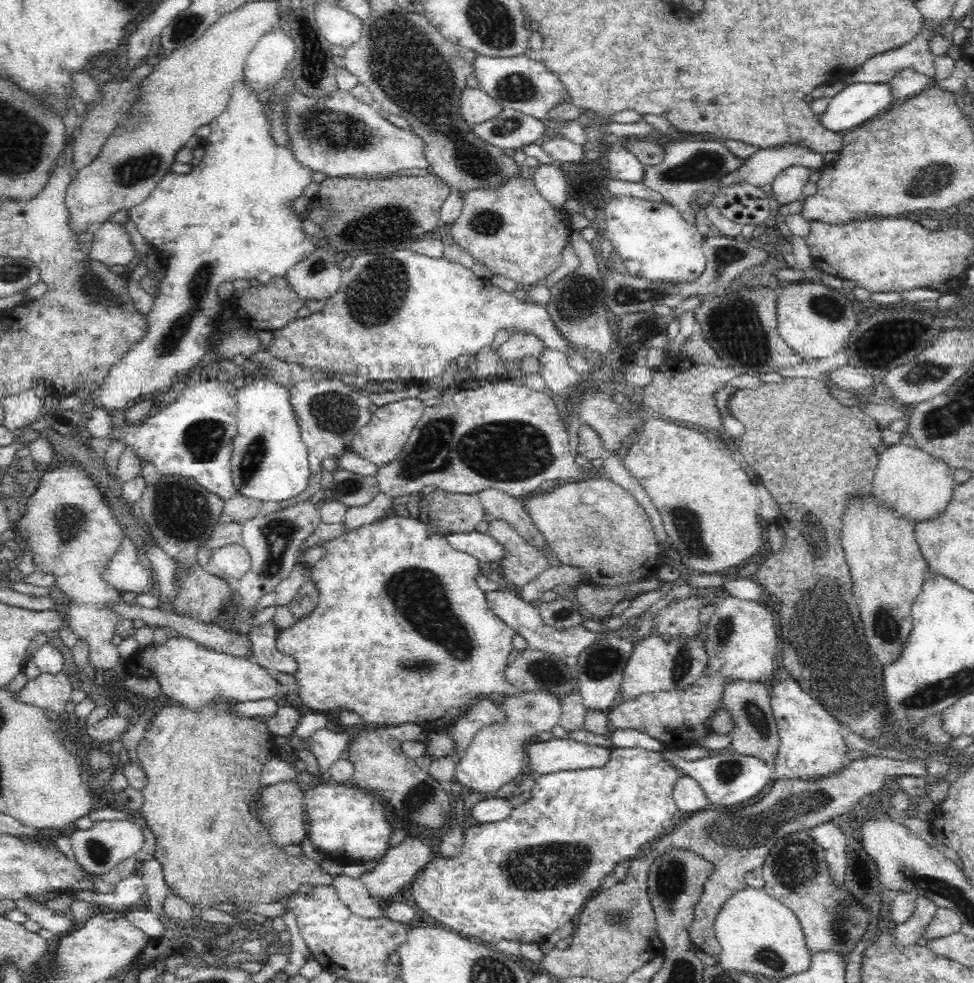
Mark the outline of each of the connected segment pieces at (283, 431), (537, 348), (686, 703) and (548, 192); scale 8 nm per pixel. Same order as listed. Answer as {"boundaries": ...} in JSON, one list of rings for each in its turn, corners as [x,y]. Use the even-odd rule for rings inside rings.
{"boundaries":[[[[261,368],[258,374],[237,392],[237,434],[230,457],[232,485],[242,496],[284,504],[308,487],[308,449],[295,423],[286,387],[270,380],[266,369]]],[[[512,332],[511,337],[495,351],[500,360],[507,364],[510,360],[522,360],[525,356],[540,355],[547,350],[544,340],[537,334]]],[[[734,596],[724,598],[716,606],[714,614],[708,622],[708,628],[706,628],[707,661],[699,682],[694,682],[682,690],[658,690],[658,692],[640,694],[636,698],[628,698],[628,700],[623,698],[620,704],[616,704],[610,712],[606,712],[608,723],[610,722],[612,727],[617,729],[636,729],[645,732],[672,751],[698,745],[704,738],[712,736],[714,728],[710,724],[710,718],[714,718],[714,714],[725,706],[725,691],[731,680],[767,684],[774,674],[774,664],[776,664],[776,654],[778,654],[778,638],[776,638],[776,626],[774,626],[775,620],[772,613],[773,610],[769,610],[765,602],[750,602]]],[[[540,164],[531,172],[536,190],[556,213],[568,213],[566,210],[567,183],[559,164]]]]}

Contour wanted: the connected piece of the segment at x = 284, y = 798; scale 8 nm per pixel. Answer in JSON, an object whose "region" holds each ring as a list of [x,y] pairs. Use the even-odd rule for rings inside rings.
{"region":[[[297,779],[271,784],[259,793],[262,811],[258,820],[280,847],[288,844],[300,845],[306,838],[301,809],[304,793],[304,788]]]}

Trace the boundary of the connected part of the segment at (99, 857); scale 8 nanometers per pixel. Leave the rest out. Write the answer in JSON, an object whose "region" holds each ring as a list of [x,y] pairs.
{"region":[[[102,820],[92,829],[69,834],[69,838],[78,866],[95,877],[110,872],[126,858],[132,858],[144,844],[142,826],[132,820]]]}

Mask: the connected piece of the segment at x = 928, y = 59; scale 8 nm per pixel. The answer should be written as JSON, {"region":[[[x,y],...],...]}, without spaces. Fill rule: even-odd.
{"region":[[[922,32],[914,42],[890,50],[884,54],[878,54],[870,60],[866,60],[862,66],[854,69],[854,73],[841,80],[842,83],[849,85],[856,82],[870,84],[887,83],[896,71],[911,68],[914,71],[924,74],[930,80],[935,82],[935,64],[933,63],[934,55],[928,52],[927,44],[930,36]]]}

